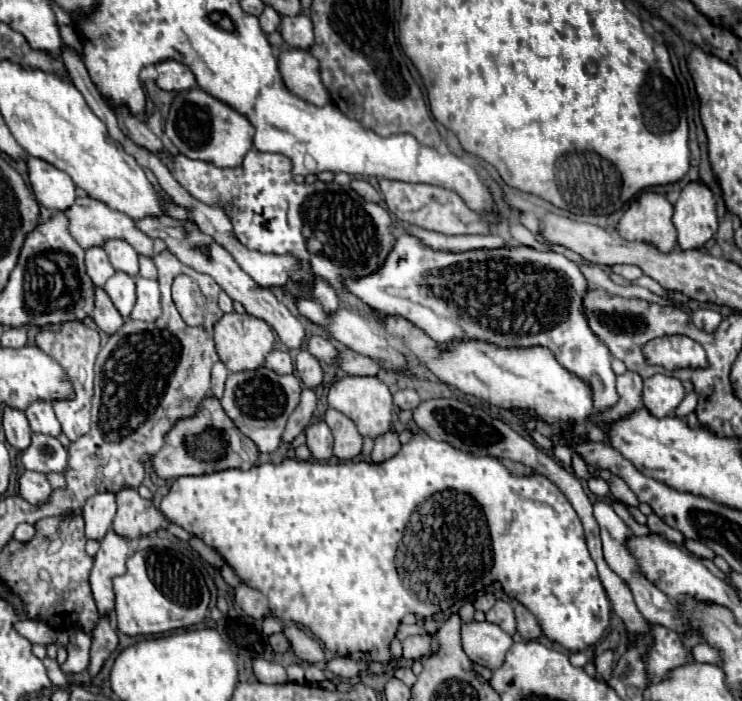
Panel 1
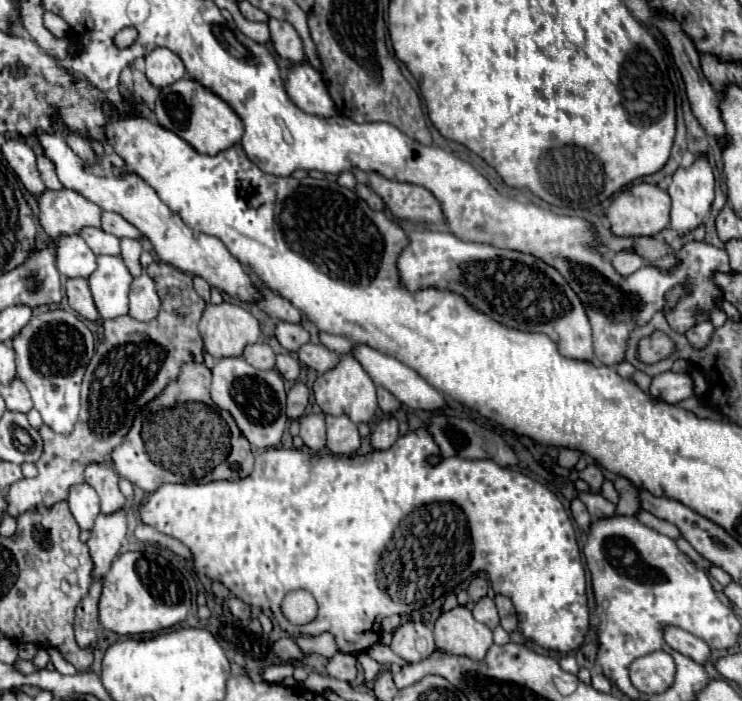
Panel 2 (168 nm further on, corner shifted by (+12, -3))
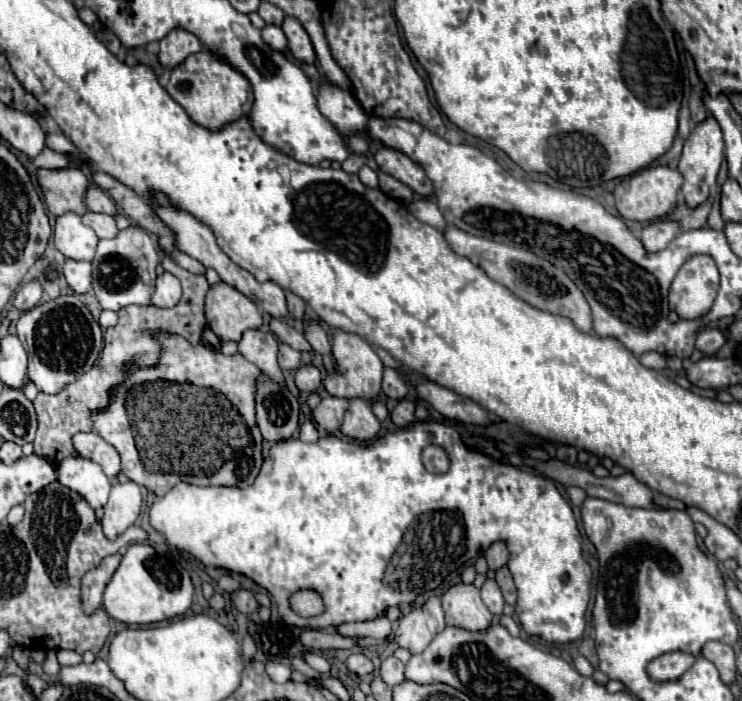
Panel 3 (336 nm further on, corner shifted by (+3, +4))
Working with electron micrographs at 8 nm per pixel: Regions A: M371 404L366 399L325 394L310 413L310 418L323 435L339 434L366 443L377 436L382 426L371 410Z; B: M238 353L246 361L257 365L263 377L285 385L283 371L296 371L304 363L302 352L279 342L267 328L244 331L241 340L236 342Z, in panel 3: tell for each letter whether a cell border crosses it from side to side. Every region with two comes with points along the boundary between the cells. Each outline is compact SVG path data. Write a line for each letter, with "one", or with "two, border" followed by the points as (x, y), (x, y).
A: two, border (350, 399), (339, 427), (339, 433)
B: two, border (280, 342), (277, 347), (277, 363), (282, 372)

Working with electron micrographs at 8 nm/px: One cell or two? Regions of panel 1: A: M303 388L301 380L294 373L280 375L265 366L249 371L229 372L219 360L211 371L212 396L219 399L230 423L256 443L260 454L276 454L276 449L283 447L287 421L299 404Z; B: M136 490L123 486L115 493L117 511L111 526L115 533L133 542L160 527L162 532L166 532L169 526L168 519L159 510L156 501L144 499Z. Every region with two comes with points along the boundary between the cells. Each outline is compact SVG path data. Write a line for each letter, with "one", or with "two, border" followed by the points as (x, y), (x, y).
A: two, border (229, 372), (224, 381), (223, 392), (219, 400)
B: one

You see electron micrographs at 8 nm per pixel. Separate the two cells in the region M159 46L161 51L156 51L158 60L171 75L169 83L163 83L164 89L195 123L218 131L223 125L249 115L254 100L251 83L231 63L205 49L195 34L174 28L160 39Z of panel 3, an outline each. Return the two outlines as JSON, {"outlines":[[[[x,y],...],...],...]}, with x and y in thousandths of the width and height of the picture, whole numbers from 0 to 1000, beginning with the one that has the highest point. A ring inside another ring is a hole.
{"outlines":[[[[243,40],[226,46],[225,51],[216,56],[214,66],[217,73],[210,73],[213,86],[225,103],[249,87],[253,78],[267,76],[275,68],[263,49]]],[[[276,68],[267,73],[267,76],[253,78],[249,87],[230,98],[226,107],[230,107],[230,113],[228,113],[228,118],[220,118],[221,127],[225,128],[232,141],[249,155],[249,160],[253,161],[263,175],[278,181],[278,184],[294,187],[301,178],[334,165],[340,155],[342,136],[340,121],[333,114],[333,110],[317,98],[311,90]]]]}

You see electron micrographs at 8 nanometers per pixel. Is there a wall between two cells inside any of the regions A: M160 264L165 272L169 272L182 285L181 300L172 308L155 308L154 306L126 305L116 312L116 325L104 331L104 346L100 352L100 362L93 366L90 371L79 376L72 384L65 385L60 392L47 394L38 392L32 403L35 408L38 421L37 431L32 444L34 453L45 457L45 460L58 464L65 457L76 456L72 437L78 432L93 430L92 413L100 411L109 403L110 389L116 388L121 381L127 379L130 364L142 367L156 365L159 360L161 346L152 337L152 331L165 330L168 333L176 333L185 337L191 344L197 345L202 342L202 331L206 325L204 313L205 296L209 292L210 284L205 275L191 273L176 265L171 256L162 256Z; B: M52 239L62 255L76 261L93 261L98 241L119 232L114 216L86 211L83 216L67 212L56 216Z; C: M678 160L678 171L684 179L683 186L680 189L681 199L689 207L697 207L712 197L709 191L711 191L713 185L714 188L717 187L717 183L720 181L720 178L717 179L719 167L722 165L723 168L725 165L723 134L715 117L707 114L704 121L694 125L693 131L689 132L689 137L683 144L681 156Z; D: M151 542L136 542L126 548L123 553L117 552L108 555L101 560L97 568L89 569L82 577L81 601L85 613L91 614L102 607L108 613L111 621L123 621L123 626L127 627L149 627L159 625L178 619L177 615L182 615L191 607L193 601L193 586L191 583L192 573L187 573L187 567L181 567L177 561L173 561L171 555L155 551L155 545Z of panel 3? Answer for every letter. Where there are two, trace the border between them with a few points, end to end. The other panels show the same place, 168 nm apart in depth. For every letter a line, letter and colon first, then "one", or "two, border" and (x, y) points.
A: one
B: two, border (81, 216), (81, 220), (100, 239)
C: one
D: two, border (122, 553), (113, 574), (102, 592), (101, 606)

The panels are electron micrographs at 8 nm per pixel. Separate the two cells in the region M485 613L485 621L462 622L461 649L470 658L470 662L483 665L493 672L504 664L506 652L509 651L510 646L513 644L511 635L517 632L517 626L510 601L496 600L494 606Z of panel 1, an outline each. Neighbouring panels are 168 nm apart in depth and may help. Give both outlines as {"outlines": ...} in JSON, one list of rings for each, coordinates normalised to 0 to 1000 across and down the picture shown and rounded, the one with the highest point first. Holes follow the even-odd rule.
{"outlines":[[[[668,856],[666,864],[655,874],[655,886],[668,887],[685,906],[697,902],[694,874],[687,857]]],[[[631,886],[621,892],[621,926],[633,944],[666,957],[679,947],[682,930],[691,913],[678,897],[660,886]]]]}

